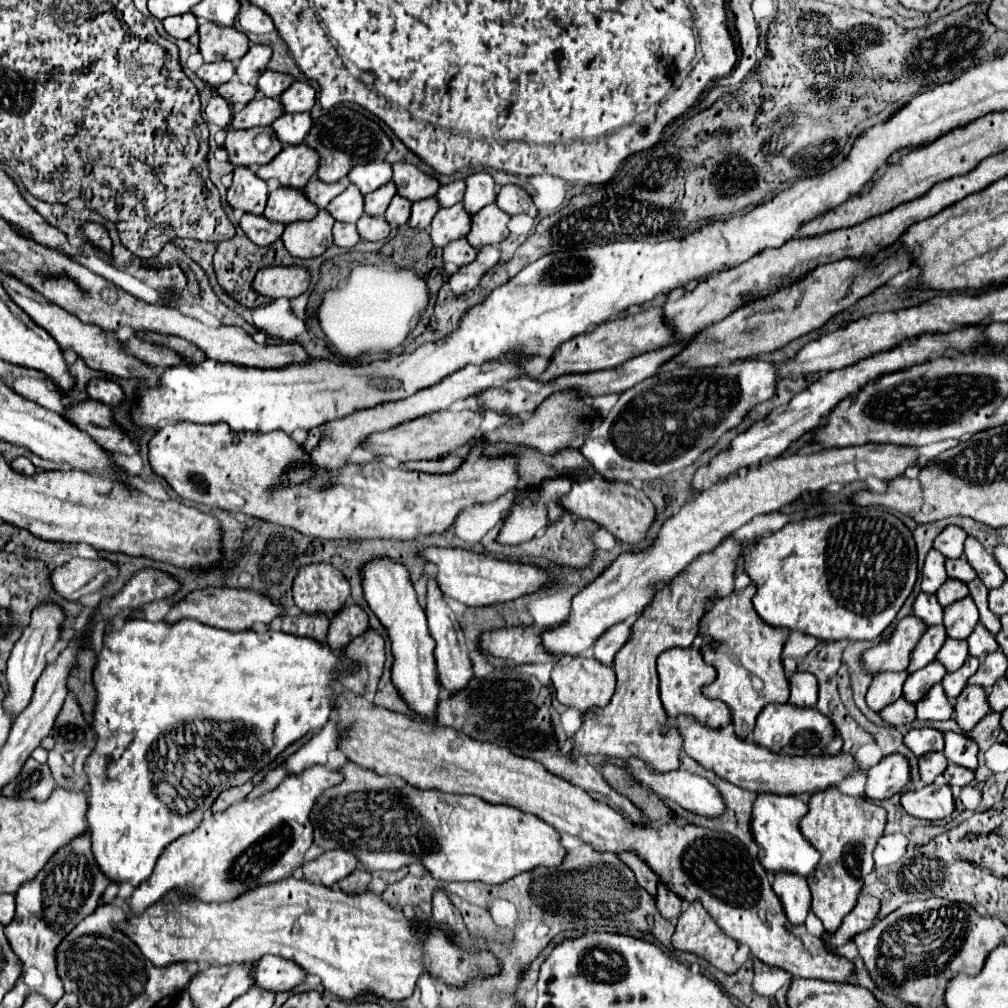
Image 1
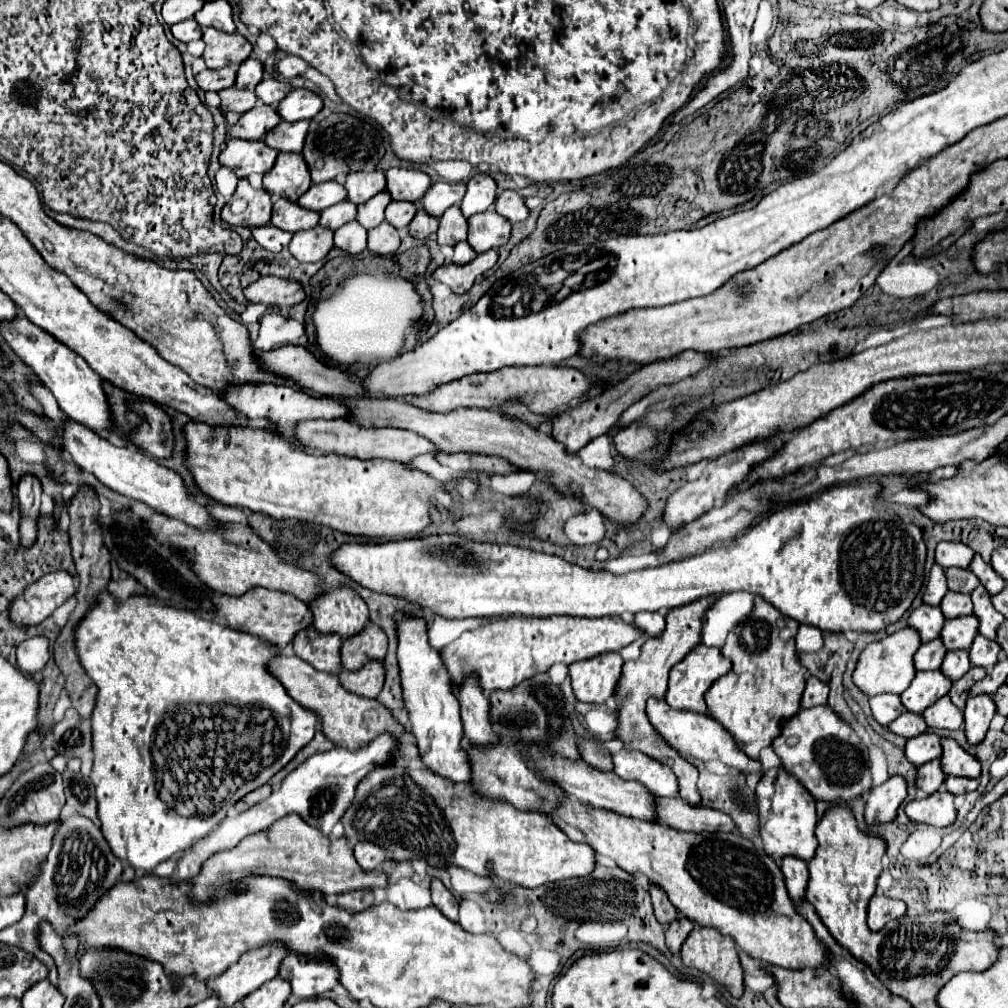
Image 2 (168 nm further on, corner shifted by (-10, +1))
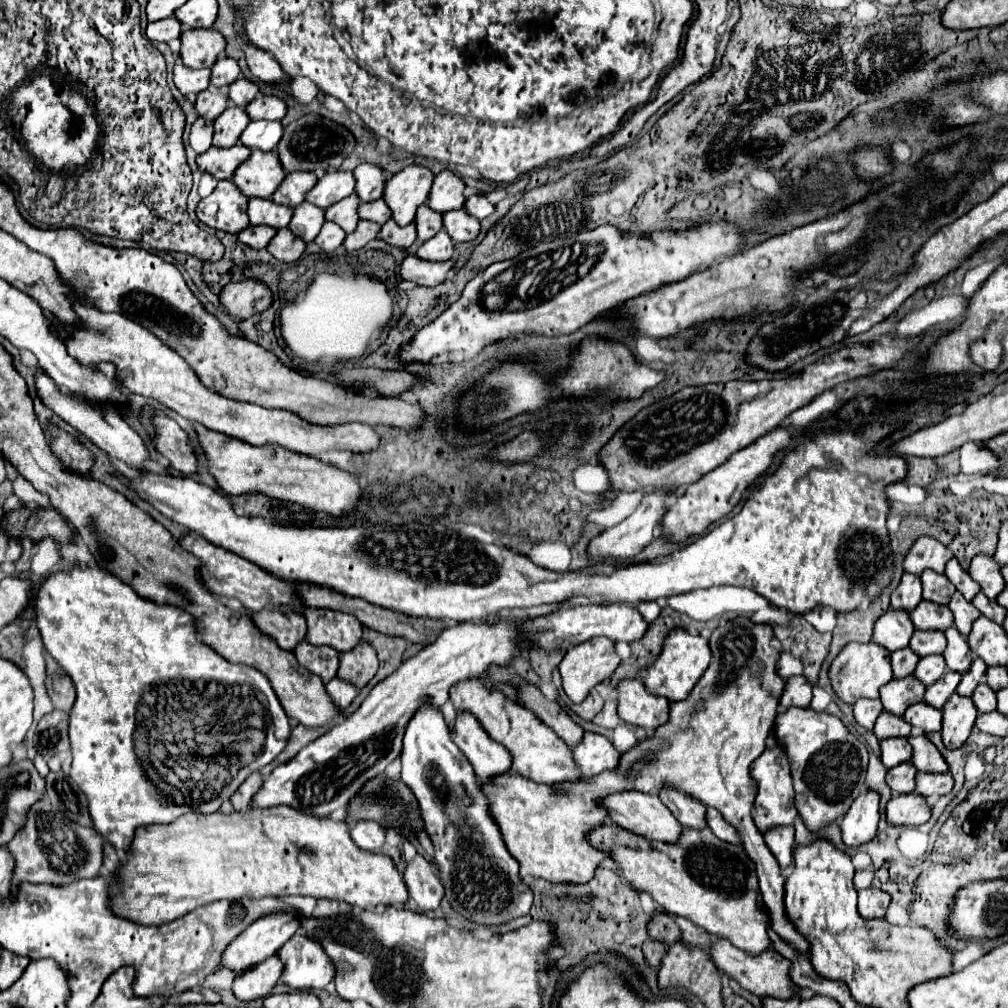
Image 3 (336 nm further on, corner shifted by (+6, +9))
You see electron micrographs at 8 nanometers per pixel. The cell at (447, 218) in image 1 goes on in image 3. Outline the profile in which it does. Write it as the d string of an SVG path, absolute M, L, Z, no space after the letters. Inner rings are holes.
M426 203L418 207L418 213L416 213L416 227L418 227L418 241L428 241L432 239L440 229L442 229L442 215L434 209L430 209Z

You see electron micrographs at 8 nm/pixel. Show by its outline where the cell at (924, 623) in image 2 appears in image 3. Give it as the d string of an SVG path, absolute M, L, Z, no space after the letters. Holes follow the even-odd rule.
M886 611L874 627L872 641L884 645L888 651L896 651L908 645L914 633L914 623L908 611Z

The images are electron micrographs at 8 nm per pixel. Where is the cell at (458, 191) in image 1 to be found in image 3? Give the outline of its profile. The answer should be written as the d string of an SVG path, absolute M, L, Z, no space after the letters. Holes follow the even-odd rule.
M422 165L404 167L386 183L384 201L392 209L392 219L398 225L408 225L416 217L416 209L428 201L434 183L434 173Z

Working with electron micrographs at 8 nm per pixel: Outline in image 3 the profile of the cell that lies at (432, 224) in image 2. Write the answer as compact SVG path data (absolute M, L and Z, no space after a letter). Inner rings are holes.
M388 219L388 221L382 225L380 237L382 237L386 243L390 243L390 245L408 249L408 247L416 241L416 223L410 223L410 225L406 225L406 227L400 227L394 219Z

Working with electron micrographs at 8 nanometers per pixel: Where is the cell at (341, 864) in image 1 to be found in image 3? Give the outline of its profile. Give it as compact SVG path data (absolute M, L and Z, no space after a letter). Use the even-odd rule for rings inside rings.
M372 821L354 823L350 829L350 837L362 851L378 851L386 841L384 829Z

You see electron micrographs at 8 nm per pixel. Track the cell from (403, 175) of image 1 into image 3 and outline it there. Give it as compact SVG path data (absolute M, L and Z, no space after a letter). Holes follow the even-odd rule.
M362 163L354 169L356 193L362 201L374 201L384 195L388 173L376 163Z

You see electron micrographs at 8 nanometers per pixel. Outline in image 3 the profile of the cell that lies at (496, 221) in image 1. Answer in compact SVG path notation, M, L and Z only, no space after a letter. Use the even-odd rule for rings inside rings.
M466 209L444 213L444 227L456 243L474 241L480 233L480 221L474 219Z

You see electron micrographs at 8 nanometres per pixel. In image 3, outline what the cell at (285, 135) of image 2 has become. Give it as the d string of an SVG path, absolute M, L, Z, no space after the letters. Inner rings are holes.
M250 121L244 133L240 135L240 143L260 151L272 151L282 135L280 121Z

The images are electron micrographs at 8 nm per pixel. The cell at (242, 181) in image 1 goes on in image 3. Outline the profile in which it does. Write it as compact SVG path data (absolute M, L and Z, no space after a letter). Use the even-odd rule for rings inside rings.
M222 179L214 193L198 203L196 215L208 227L238 233L250 225L246 209L248 197L240 193L232 179Z

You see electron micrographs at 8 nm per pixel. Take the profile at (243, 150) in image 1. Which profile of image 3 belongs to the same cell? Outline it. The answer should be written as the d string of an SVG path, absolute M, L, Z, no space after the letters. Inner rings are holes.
M238 143L236 147L210 147L206 153L198 155L196 163L202 171L212 173L216 179L232 179L234 171L250 157L252 149Z

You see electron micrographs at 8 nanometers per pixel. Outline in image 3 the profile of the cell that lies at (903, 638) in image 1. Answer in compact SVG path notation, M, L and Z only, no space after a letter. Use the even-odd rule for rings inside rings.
M848 643L848 647L844 647L840 651L840 655L834 659L832 667L830 667L830 681L832 687L836 691L836 695L844 701L844 703L854 703L860 697L878 697L880 687L884 687L888 681L892 679L892 667L890 667L890 653L880 647L878 643Z

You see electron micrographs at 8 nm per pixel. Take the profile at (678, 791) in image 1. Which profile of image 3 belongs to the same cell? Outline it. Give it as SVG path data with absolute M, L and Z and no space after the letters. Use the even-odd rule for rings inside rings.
M586 733L582 743L574 747L576 763L580 763L580 769L586 777L600 775L602 771L616 771L620 767L622 753L604 737L598 733Z

